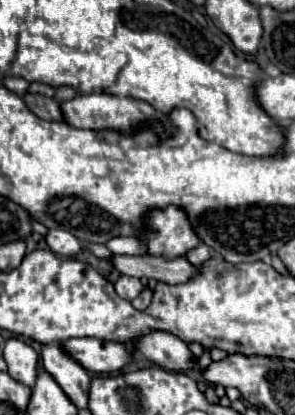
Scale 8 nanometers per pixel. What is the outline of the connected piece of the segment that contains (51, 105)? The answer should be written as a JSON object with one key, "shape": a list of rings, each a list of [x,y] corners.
{"shape":[[[25,94],[23,96],[29,110],[33,110],[39,118],[43,120],[57,120],[57,122],[65,122],[65,116],[61,116],[61,104],[55,98],[47,98],[41,94]]]}

